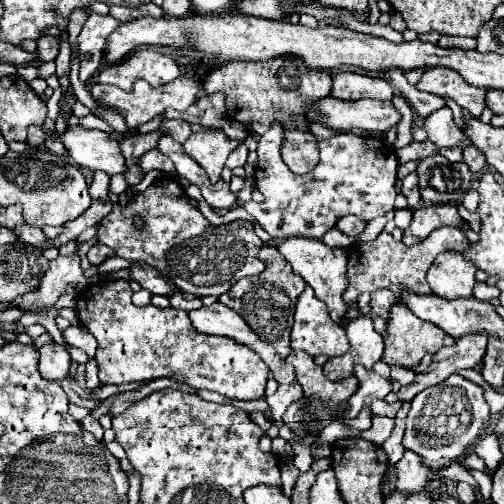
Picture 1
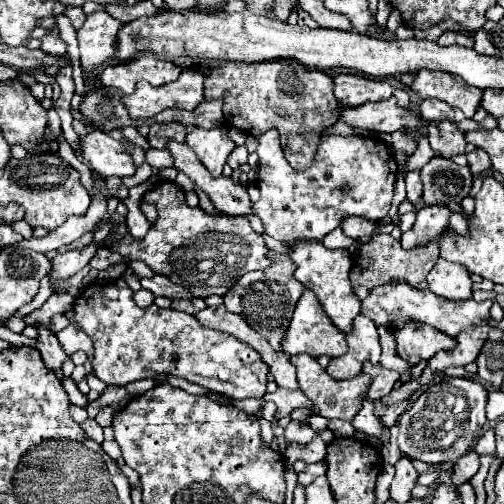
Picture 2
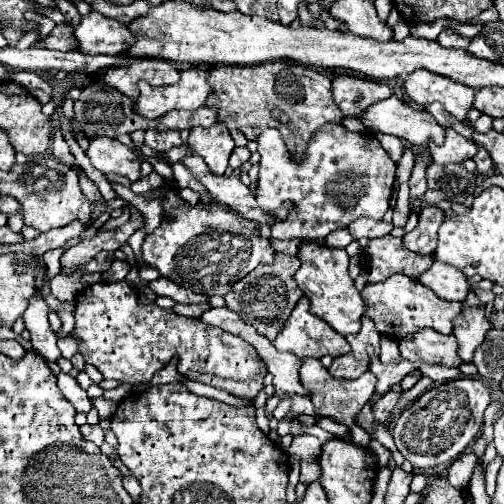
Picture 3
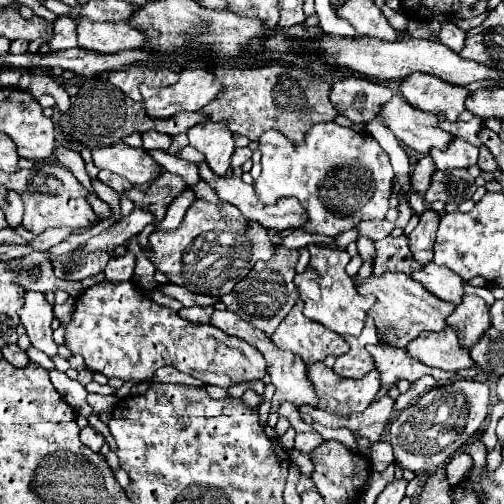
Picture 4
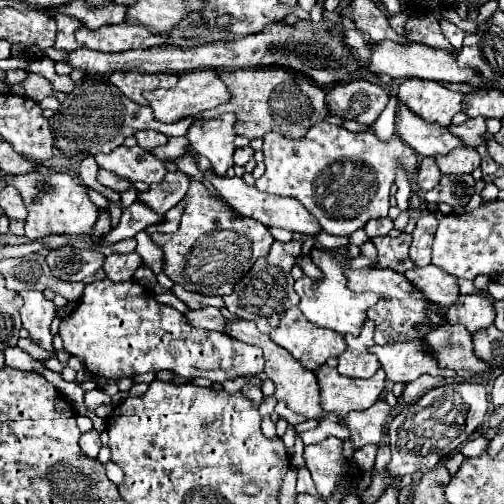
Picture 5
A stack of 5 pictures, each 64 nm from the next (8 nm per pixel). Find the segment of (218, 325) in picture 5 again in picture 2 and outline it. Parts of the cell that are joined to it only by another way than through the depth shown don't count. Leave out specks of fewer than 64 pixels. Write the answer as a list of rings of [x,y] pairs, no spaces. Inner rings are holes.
[[[176,298],[176,300],[172,300],[172,308],[182,310],[186,314],[196,314],[202,308],[206,308],[206,304],[202,298]]]

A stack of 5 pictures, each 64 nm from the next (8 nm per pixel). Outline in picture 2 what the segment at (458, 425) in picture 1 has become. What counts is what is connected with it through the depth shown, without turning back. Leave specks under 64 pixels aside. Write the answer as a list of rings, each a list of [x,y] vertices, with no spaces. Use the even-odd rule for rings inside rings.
[[[446,378],[426,388],[400,416],[398,446],[404,456],[428,464],[444,464],[472,450],[486,424],[486,394],[486,386],[470,378]]]

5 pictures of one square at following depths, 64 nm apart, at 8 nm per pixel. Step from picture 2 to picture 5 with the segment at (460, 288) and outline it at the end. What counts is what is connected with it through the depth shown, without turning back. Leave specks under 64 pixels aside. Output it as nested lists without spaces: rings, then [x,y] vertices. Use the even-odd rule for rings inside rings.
[[[428,264],[424,268],[412,268],[404,274],[416,288],[424,294],[426,300],[442,306],[452,306],[458,302],[458,278],[444,272],[442,268],[436,268],[434,264]]]

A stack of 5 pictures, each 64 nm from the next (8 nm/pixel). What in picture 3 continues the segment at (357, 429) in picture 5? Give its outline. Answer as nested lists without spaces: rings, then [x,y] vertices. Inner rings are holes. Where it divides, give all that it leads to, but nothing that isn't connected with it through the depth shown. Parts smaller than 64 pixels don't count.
[[[394,390],[386,392],[384,396],[380,396],[380,398],[374,402],[374,416],[376,416],[376,420],[380,420],[382,424],[386,424],[386,418],[388,418],[390,410],[398,404],[400,396],[402,396],[402,392],[394,392]],[[300,395],[284,396],[284,398],[289,399],[291,402],[291,411],[295,416],[309,415],[318,418],[322,417],[316,412],[310,398]]]

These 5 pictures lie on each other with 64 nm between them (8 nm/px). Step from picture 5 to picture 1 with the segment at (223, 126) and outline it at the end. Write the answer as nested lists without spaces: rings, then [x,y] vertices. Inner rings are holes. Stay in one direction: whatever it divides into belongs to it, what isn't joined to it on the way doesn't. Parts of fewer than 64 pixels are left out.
[[[222,130],[196,132],[184,142],[184,152],[206,170],[210,182],[218,182],[228,154],[238,144],[238,140],[230,140]]]

